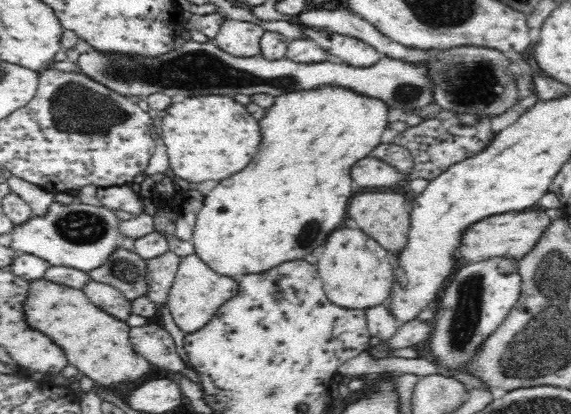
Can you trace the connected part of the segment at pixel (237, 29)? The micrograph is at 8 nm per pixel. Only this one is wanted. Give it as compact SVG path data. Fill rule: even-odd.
M227 19L212 43L231 56L247 58L260 54L260 40L265 30L257 24Z

